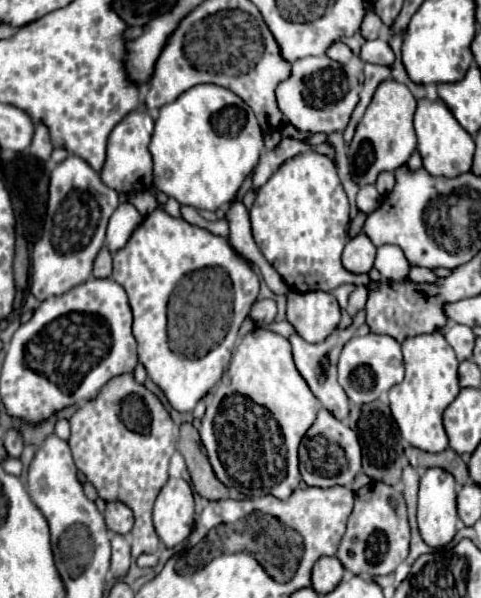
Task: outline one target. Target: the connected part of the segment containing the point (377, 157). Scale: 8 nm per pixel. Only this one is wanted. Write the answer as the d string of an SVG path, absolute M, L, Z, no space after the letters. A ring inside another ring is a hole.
M387 79L377 87L373 101L367 107L363 119L359 121L355 135L347 149L347 157L349 157L349 165L351 165L351 179L359 187L375 185L379 173L383 173L383 171L393 173L401 165L407 165L409 157L417 149L417 137L415 137L415 129L413 129L415 109L417 109L417 101L405 85L401 85L393 79Z

